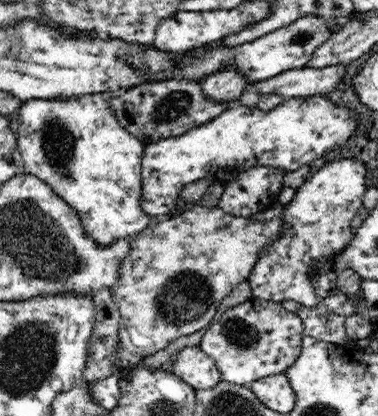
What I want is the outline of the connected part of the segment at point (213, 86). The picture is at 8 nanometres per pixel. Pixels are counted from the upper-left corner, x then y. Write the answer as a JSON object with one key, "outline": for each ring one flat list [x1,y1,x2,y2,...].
{"outline":[[227,68,219,74,213,74,201,83,202,94,205,94,205,97,215,104,235,103,248,88,249,84,245,78,237,74,234,68]]}

